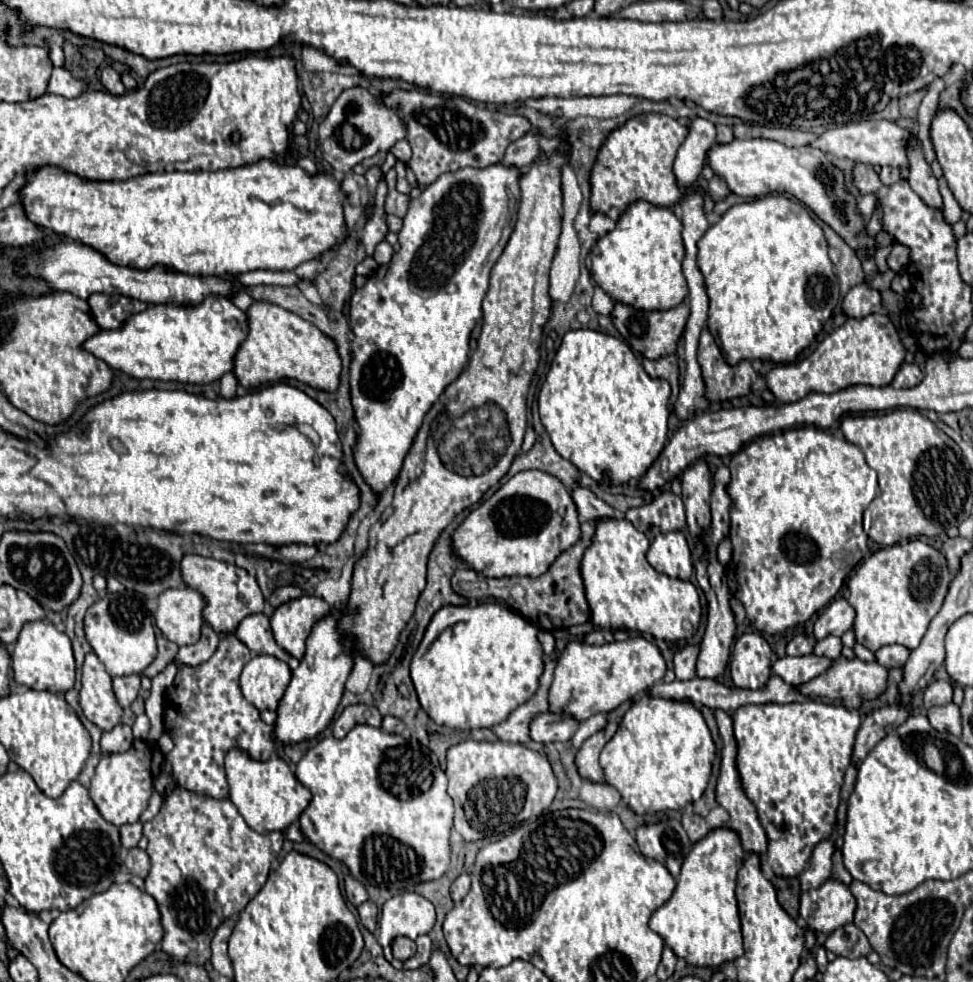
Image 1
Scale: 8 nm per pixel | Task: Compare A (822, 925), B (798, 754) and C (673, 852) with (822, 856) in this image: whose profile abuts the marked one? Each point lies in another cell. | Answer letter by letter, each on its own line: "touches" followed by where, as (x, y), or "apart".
A: touches (816, 887)
B: touches (811, 856)
C: apart

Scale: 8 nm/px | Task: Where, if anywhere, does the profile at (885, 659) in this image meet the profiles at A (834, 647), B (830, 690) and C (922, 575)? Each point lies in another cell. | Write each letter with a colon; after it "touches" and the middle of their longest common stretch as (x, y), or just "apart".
A: apart
B: touches (882, 665)
C: touches (893, 644)

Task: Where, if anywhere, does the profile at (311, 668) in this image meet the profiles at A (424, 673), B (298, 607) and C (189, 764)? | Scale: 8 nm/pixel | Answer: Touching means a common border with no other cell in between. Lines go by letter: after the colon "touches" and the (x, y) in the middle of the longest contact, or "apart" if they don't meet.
A: apart
B: touches (310, 633)
C: touches (272, 736)

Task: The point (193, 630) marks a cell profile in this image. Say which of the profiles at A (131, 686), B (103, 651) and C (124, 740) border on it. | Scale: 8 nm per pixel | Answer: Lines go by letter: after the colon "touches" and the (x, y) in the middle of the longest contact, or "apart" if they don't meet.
A: apart
B: touches (153, 622)
C: apart

